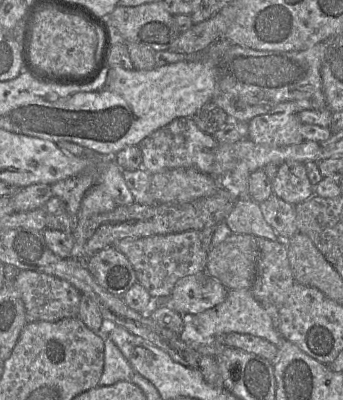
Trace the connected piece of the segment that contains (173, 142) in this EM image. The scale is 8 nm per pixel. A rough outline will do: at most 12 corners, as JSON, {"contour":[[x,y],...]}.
{"contour":[[181,117],[138,146],[151,175],[211,175],[218,144]]}

